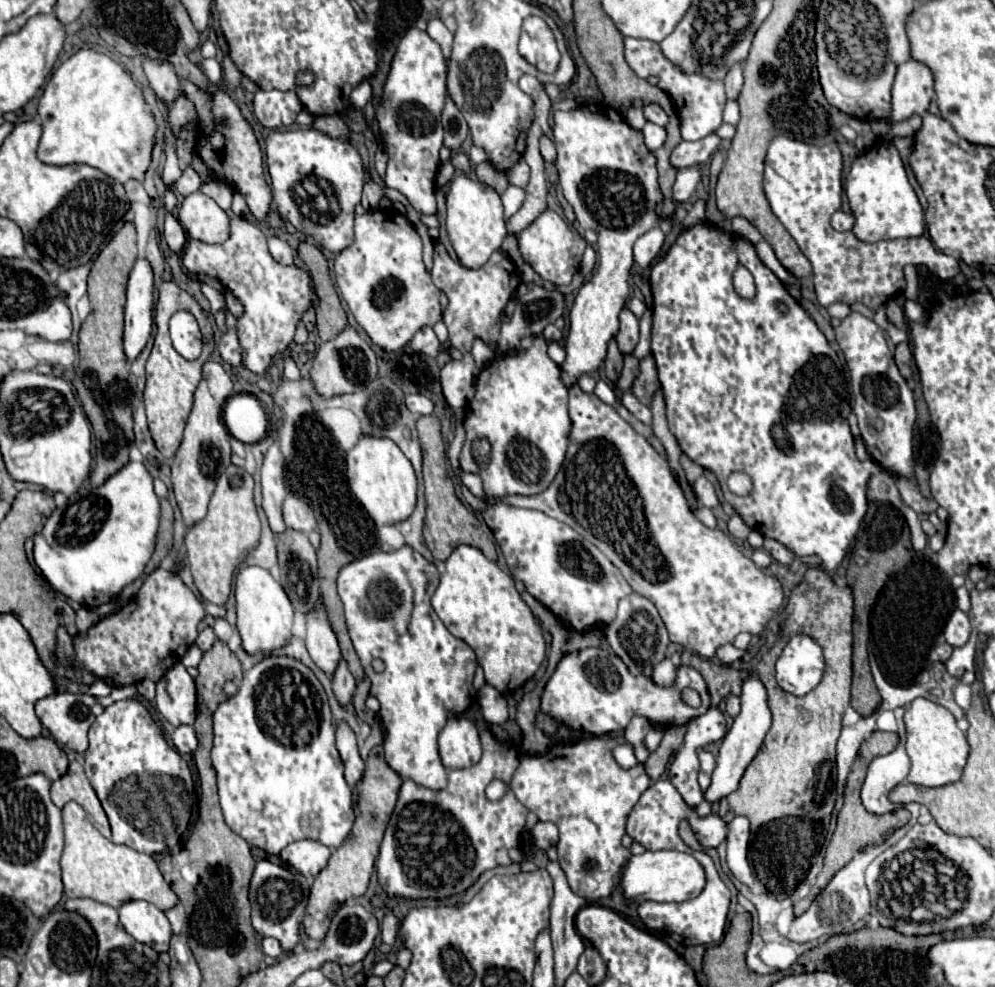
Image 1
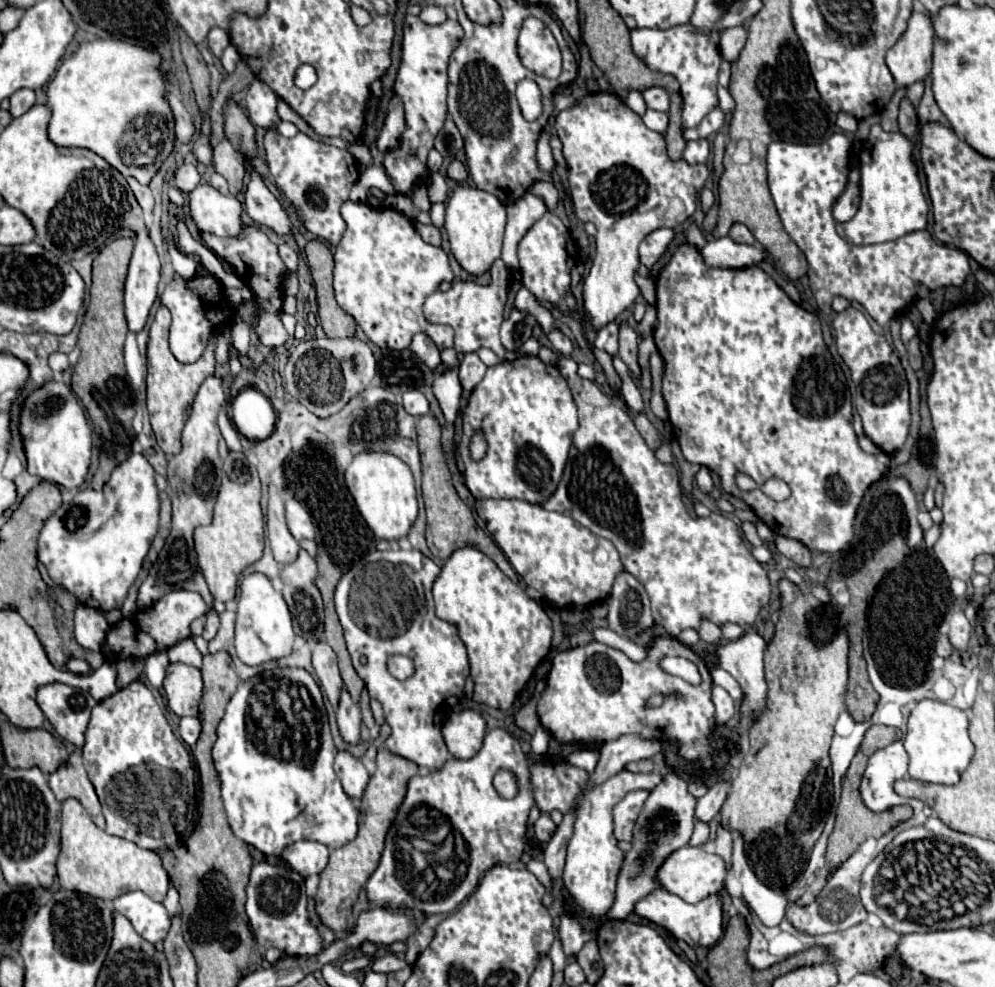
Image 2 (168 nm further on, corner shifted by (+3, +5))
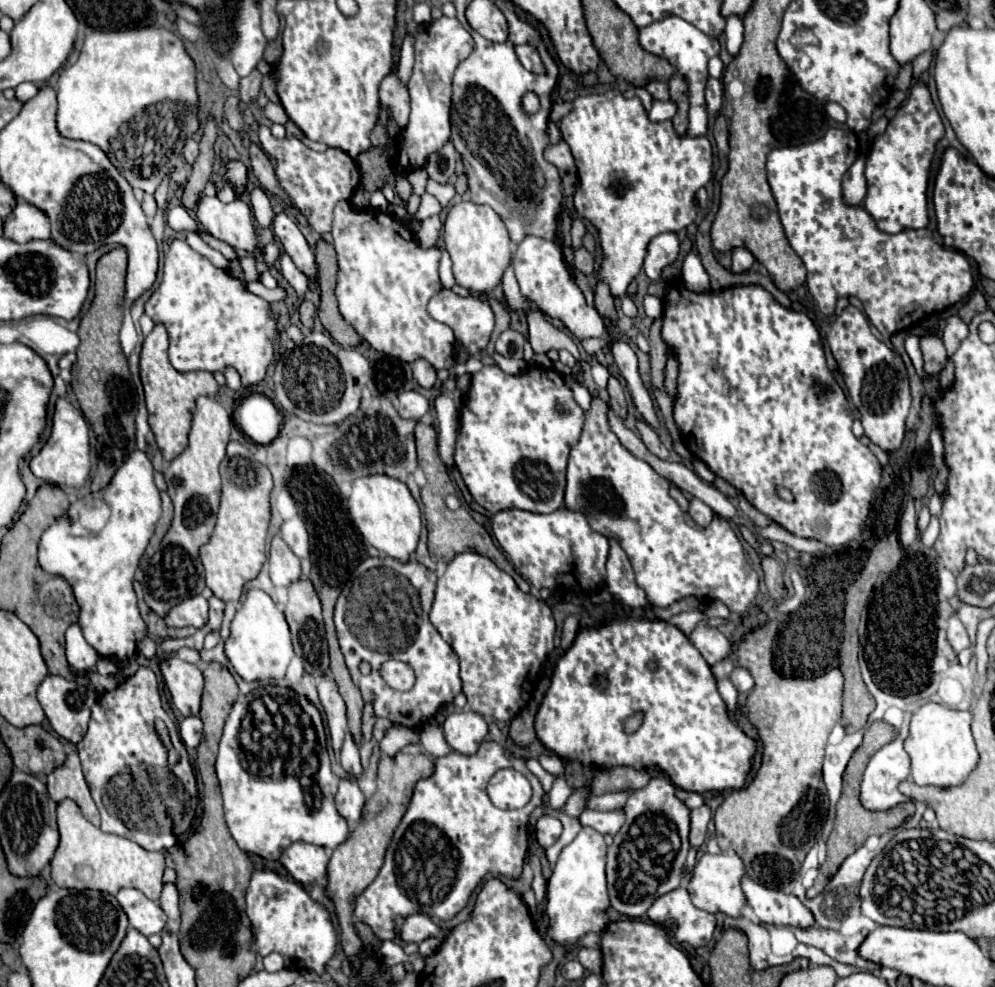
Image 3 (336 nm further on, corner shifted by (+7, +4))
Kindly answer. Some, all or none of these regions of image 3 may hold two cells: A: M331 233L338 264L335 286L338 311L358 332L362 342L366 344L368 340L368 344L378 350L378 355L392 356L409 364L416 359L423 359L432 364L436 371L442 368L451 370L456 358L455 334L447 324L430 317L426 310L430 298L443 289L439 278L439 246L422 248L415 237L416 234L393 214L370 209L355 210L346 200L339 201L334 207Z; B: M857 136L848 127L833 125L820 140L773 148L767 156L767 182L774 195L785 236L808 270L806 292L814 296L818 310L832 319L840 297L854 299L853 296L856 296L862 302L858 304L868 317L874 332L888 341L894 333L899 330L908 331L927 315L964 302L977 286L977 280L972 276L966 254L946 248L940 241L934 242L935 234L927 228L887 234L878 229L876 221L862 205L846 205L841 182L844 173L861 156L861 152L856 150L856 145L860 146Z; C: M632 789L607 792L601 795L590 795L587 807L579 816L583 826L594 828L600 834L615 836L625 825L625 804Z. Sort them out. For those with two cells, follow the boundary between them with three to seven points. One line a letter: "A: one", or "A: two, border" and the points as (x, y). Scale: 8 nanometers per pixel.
A: one
B: one
C: two, border (586, 807), (597, 810), (623, 808)

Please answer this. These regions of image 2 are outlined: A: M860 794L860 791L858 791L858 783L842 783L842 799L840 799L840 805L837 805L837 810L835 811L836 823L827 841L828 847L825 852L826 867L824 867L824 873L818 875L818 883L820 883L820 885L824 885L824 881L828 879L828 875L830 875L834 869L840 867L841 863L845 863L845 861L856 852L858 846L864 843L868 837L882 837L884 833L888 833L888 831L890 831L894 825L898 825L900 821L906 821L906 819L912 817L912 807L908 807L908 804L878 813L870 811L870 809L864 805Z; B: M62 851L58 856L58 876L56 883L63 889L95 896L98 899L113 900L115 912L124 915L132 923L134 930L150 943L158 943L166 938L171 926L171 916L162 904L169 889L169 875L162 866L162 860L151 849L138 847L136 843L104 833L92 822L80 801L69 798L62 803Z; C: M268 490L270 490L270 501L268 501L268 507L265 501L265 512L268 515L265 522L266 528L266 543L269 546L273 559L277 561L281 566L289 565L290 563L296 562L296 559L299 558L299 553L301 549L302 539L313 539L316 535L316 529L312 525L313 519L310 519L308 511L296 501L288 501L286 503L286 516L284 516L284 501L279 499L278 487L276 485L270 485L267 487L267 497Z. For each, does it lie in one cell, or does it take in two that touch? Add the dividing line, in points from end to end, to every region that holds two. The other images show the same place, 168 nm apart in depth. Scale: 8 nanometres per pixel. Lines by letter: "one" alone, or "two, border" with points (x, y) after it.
A: one
B: two, border (112, 899), (123, 892), (139, 889), (152, 899), (161, 902)
C: two, border (285, 516), (287, 529), (300, 543)

